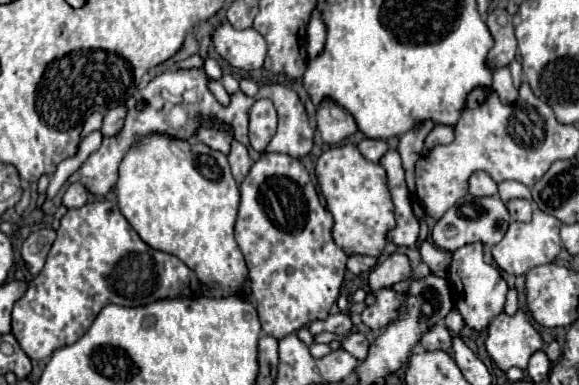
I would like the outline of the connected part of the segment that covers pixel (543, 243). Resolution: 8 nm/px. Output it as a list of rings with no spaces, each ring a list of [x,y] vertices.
[[[536,208],[530,222],[526,222],[526,224],[524,222],[510,222],[504,238],[496,246],[492,246],[492,256],[494,256],[496,264],[500,266],[500,270],[516,274],[516,276],[526,274],[534,266],[554,262],[556,254],[562,248],[560,228],[562,228],[562,222],[558,218],[552,218],[550,214],[544,214],[542,210]]]

